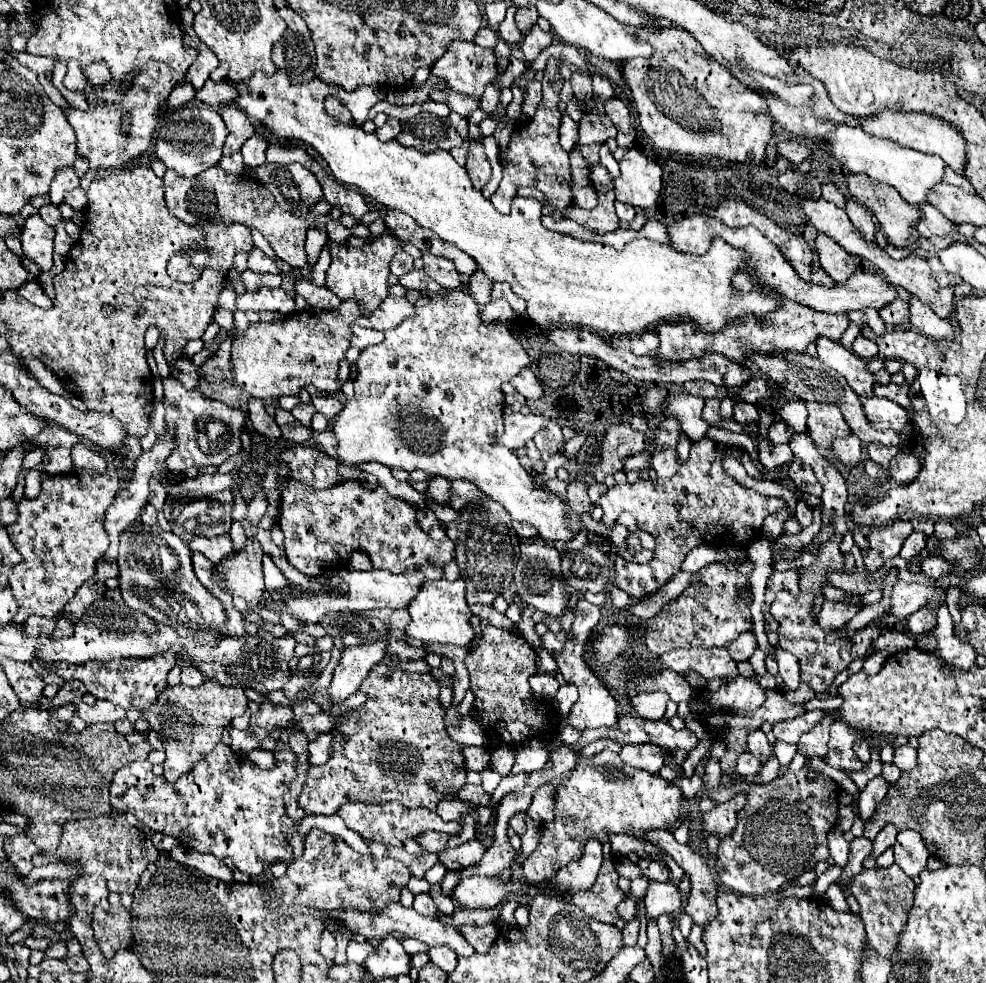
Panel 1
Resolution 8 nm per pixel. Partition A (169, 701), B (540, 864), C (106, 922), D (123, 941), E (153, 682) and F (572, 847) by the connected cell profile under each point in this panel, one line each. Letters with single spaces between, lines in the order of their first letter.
A
B F
C D
E

